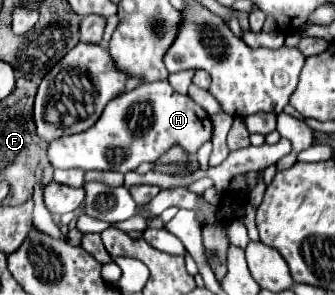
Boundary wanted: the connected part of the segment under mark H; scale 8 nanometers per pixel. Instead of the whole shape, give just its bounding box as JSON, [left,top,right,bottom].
[47,82,211,174]

